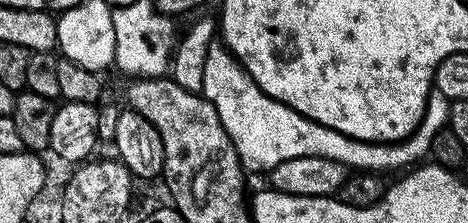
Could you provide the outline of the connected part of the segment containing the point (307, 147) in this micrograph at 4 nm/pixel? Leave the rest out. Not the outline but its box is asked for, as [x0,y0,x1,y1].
[202,38,450,174]

